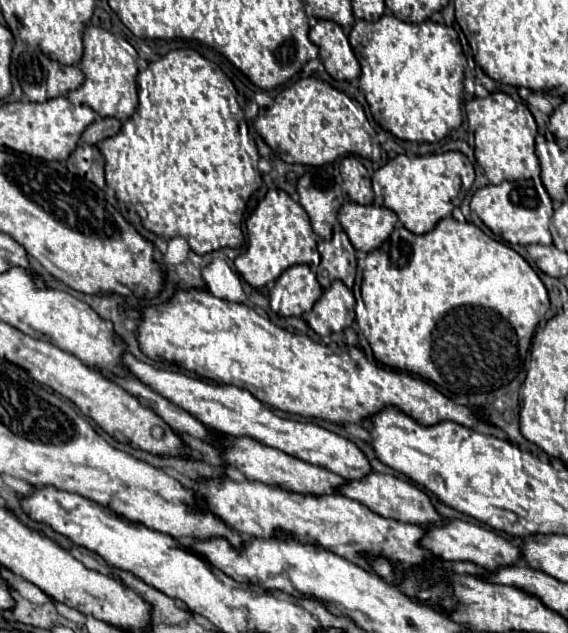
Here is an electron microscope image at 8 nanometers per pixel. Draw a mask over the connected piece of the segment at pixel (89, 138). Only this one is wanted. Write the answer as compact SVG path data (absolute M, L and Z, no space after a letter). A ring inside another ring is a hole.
M95 117L95 121L83 131L83 141L89 145L95 145L107 137L113 137L117 131L121 129L121 121L119 119L111 119L111 117Z

